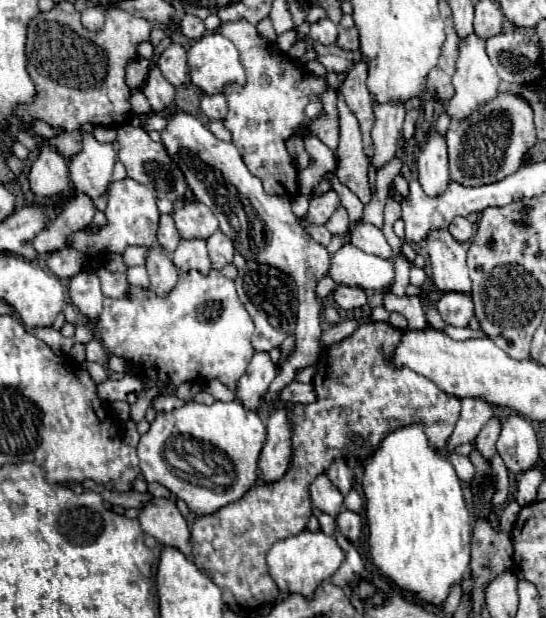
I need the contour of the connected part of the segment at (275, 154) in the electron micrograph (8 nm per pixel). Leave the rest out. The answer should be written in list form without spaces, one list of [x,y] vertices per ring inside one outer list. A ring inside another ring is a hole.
[[[246,19],[222,23],[218,31],[238,47],[248,75],[244,85],[228,83],[224,87],[224,95],[228,99],[224,127],[230,131],[232,141],[236,141],[236,149],[244,151],[244,163],[250,173],[264,183],[266,191],[270,191],[270,195],[292,199],[300,191],[298,169],[294,165],[294,157],[286,151],[286,141],[306,127],[306,103],[310,103],[310,95],[324,95],[328,89],[326,79],[308,73],[296,59],[276,51],[264,37],[260,37],[256,25],[246,23]]]

